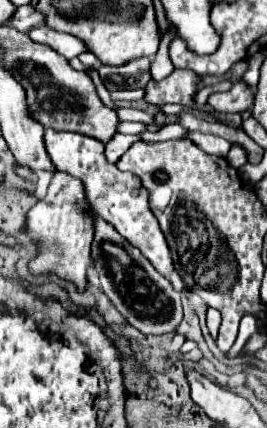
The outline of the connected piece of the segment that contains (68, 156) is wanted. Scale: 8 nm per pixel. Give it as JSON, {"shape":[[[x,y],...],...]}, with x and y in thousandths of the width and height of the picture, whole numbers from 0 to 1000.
{"shape":[[[172,301],[165,334],[217,400],[240,400],[307,423],[345,493],[360,493],[375,507],[419,521],[464,558],[479,558],[502,577],[517,577],[532,596],[562,605],[584,633],[607,633],[607,643],[637,643],[652,629],[637,586],[584,507],[562,498],[554,446],[532,437],[524,418],[502,404],[457,404],[449,395],[434,395],[434,386],[404,381],[390,367],[390,334],[375,334],[367,325],[337,325],[330,315],[292,315],[277,306]]]}

